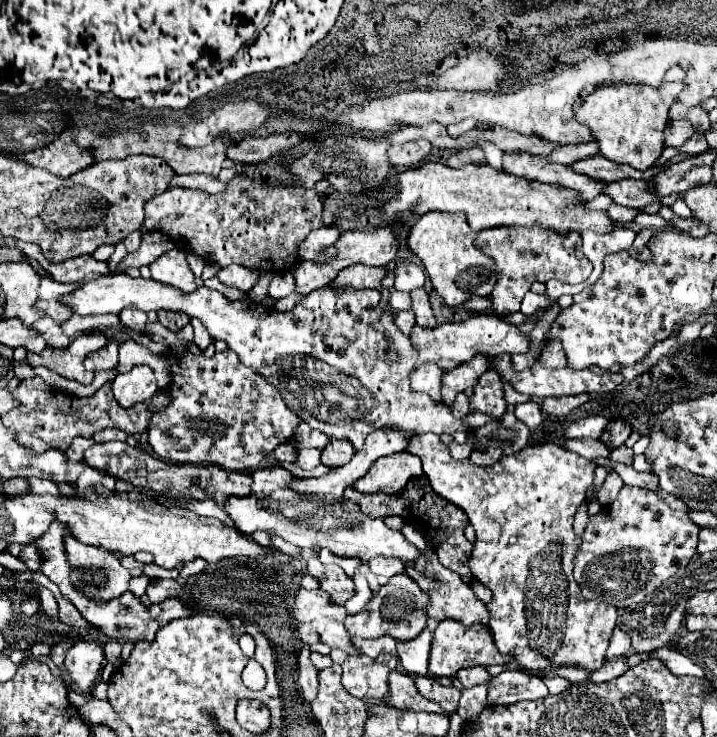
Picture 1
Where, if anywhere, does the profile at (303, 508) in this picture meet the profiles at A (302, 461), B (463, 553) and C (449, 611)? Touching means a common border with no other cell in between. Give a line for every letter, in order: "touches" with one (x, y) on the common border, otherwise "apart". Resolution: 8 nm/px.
A: apart
B: touches (360, 508)
C: touches (415, 565)

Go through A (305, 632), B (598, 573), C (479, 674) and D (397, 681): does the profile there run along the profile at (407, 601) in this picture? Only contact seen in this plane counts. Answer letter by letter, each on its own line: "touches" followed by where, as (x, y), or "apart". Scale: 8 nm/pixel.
A: touches (346, 627)
B: apart
C: apart
D: apart

